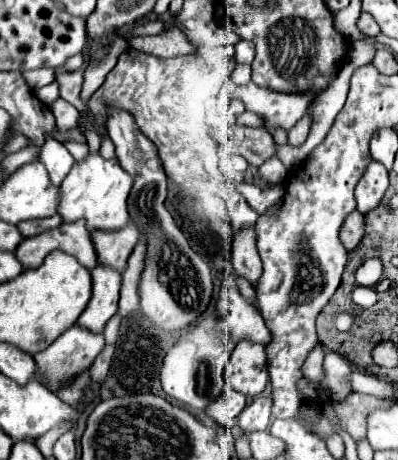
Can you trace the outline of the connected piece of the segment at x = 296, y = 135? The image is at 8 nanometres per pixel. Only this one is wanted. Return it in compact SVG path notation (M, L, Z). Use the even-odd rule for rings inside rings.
M307 113L307 115L301 117L301 121L297 121L297 125L287 133L287 141L289 141L289 145L291 145L291 147L299 147L299 145L303 145L305 139L307 139L309 129L311 129L311 117L309 117L309 113Z

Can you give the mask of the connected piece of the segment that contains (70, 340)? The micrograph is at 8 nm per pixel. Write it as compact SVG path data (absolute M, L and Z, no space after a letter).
M73 325L47 349L33 355L33 359L39 373L45 373L53 385L61 385L61 381L69 381L69 377L77 377L77 373L89 369L103 347L103 335L95 335Z

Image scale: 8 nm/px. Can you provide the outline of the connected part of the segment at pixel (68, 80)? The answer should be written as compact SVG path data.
M81 69L79 71L73 71L73 73L57 73L57 83L61 87L61 95L63 95L61 99L65 99L67 103L71 103L79 113L85 111L85 103L79 97L81 83L83 83Z

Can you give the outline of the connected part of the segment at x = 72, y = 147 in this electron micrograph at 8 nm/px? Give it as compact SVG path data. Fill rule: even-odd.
M65 143L65 147L69 149L75 161L83 161L87 157L87 143Z

